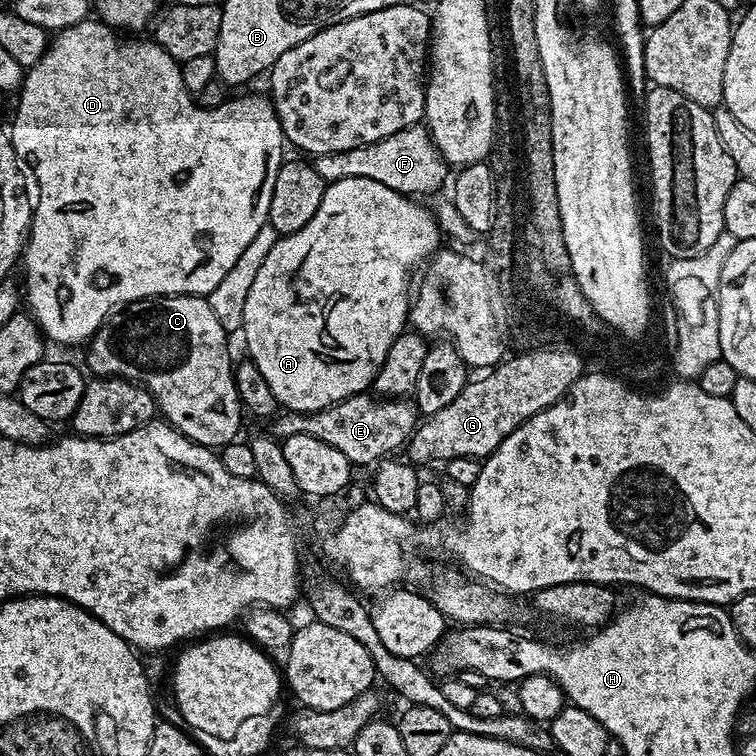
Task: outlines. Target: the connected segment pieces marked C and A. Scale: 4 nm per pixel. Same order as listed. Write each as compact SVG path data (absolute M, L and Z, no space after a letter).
M154 296L151 300L135 300L119 314L113 315L96 331L96 335L92 337L86 351L88 351L88 364L96 371L93 373L97 377L119 378L130 380L133 384L141 384L154 397L159 415L167 423L171 424L186 438L193 440L194 443L203 444L205 448L219 450L241 435L240 414L242 415L242 405L236 389L234 359L232 360L231 354L228 353L228 340L230 340L229 333L224 332L221 323L218 322L217 315L211 310L207 298L202 296Z
M342 178L329 183L322 194L322 202L318 202L318 210L314 210L314 218L289 236L280 236L273 249L269 251L265 261L254 274L254 284L246 297L245 309L242 315L244 344L248 347L247 359L256 364L266 378L266 383L273 391L281 409L290 412L317 412L329 408L348 396L358 396L367 393L373 387L373 380L379 373L379 368L386 361L390 346L405 331L408 320L408 283L412 280L412 271L423 265L441 247L442 233L435 215L428 212L411 195L395 192L381 182L371 178Z

